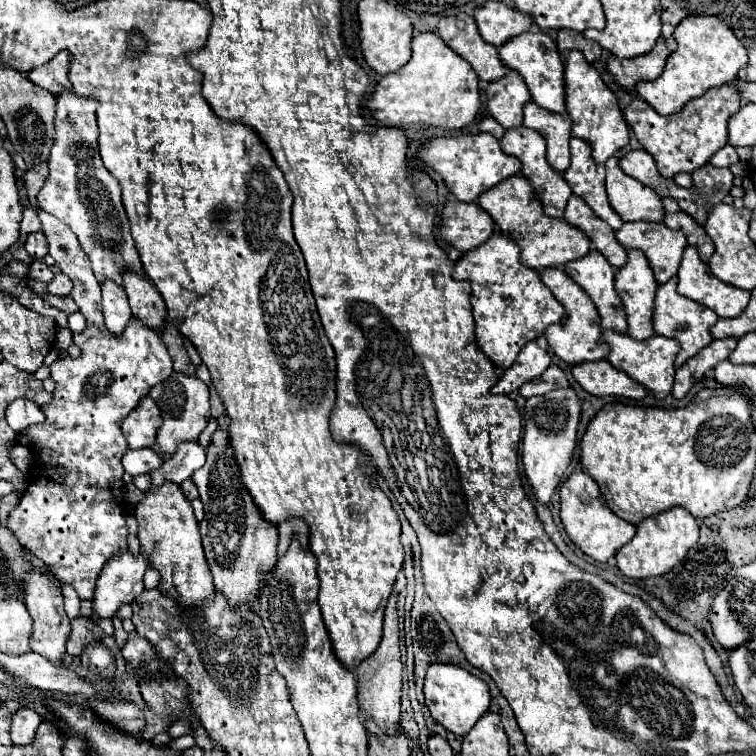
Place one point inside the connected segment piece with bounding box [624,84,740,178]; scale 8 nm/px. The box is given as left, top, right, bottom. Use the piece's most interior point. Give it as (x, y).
(682, 142)

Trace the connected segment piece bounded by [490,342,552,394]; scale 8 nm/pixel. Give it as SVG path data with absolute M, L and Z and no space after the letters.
M530 342L518 354L518 362L514 362L504 372L504 376L498 380L498 384L490 392L494 392L494 394L512 394L524 382L538 378L550 366L550 362L552 362L550 354L546 350L542 350L536 342Z

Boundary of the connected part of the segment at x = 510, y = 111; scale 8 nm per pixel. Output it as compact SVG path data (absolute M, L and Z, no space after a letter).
M510 70L500 80L494 80L486 88L488 110L504 126L516 128L522 126L522 106L530 102L530 92L522 76Z

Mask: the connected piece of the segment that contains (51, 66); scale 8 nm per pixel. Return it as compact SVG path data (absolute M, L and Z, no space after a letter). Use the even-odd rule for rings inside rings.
M62 50L52 60L48 60L46 64L30 70L28 78L34 84L38 84L40 88L50 90L52 94L60 94L64 90L70 90L72 88L72 84L68 80L70 58L72 58L72 54L68 50Z

